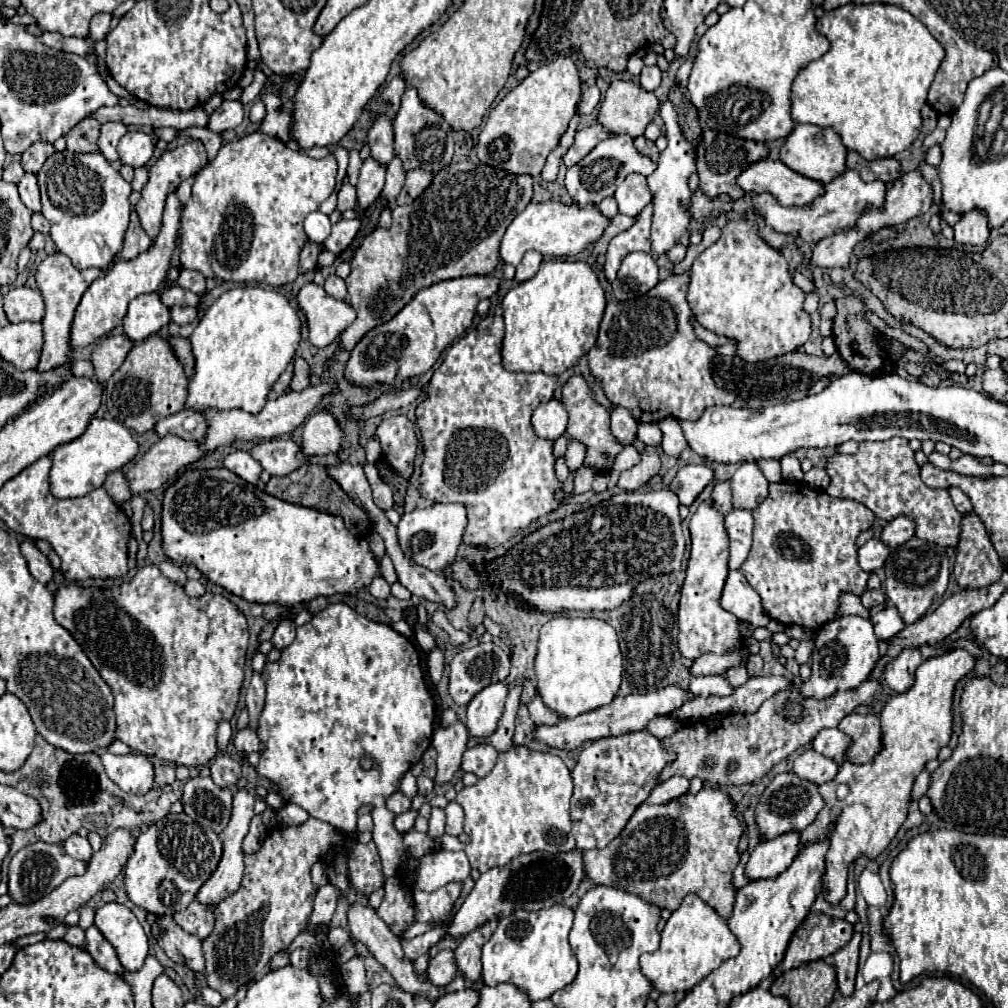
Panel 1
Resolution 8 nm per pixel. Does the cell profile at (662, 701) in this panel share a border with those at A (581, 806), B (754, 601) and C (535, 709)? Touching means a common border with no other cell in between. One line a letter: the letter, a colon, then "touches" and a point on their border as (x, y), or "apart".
A: touches (610, 736)
B: apart
C: touches (551, 725)

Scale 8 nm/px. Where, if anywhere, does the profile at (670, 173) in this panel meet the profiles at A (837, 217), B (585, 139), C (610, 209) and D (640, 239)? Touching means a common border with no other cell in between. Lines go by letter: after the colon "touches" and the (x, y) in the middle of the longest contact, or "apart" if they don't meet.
A: touches (691, 205)
B: apart
C: apart
D: touches (649, 229)

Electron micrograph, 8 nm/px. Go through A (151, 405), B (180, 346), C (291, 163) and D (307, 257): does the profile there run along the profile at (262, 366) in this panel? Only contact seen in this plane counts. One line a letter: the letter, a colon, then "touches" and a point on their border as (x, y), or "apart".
A: touches (187, 393)
B: touches (194, 358)
C: touches (261, 284)
D: apart

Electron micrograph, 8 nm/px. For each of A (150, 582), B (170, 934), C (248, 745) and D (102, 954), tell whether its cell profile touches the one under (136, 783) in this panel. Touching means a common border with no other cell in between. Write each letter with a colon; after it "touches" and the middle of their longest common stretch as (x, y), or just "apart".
A: touches (143, 754)
B: apart
C: apart
D: apart

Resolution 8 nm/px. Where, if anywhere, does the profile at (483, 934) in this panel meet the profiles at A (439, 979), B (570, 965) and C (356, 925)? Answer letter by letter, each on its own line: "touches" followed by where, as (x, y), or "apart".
A: touches (455, 962)
B: touches (482, 947)
C: touches (463, 977)

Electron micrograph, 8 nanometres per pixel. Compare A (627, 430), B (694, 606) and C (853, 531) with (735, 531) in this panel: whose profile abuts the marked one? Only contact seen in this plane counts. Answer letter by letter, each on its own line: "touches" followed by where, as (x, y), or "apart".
A: apart
B: touches (724, 524)
C: touches (746, 557)

